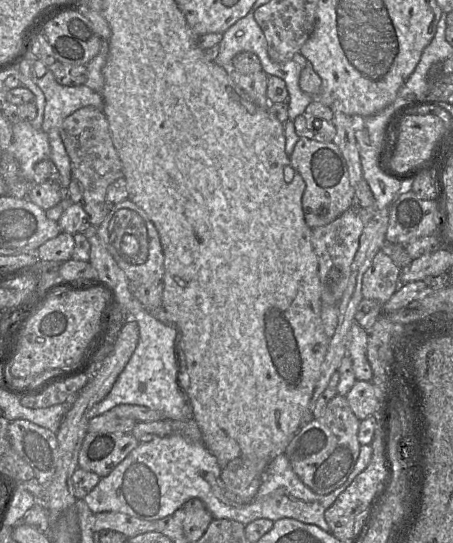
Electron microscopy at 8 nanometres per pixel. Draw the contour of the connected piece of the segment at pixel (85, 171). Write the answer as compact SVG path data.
M86 106L73 112L64 119L60 137L71 162L68 198L84 208L91 226L98 227L109 212L105 202L108 186L124 177L123 166L114 147L103 110Z

